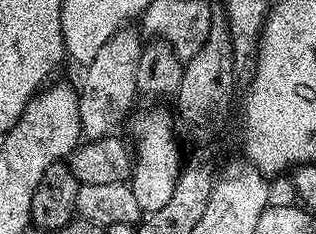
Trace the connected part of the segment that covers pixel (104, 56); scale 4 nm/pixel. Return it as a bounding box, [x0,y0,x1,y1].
[78,28,144,138]

